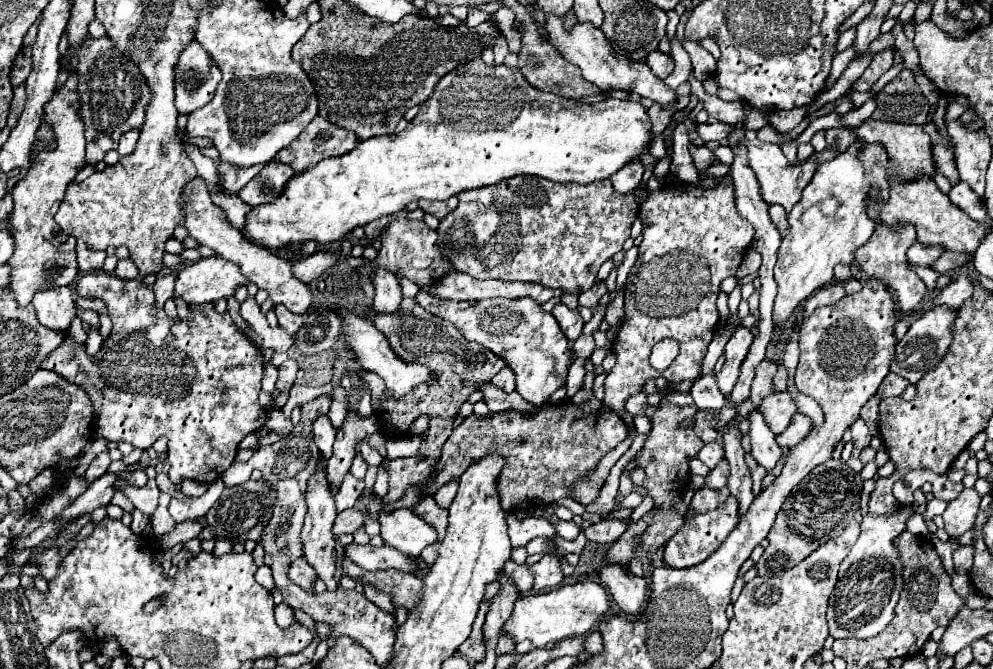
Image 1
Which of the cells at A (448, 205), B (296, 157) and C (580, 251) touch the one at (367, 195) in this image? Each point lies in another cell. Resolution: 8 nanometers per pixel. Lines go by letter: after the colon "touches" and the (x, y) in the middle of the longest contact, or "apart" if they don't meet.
A: touches (436, 200)
B: touches (328, 157)
C: touches (536, 176)

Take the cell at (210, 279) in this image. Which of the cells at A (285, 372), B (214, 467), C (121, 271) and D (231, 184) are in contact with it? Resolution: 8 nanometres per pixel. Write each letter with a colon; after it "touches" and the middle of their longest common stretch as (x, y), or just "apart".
A: apart
B: touches (201, 304)
C: apart
D: apart

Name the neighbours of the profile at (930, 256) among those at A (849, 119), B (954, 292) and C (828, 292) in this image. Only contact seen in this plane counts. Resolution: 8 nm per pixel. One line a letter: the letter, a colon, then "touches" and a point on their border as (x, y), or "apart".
A: apart
B: apart
C: apart

